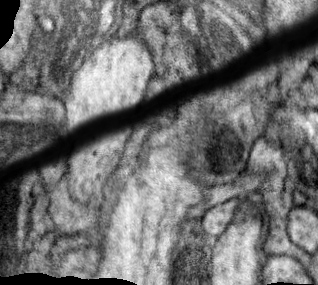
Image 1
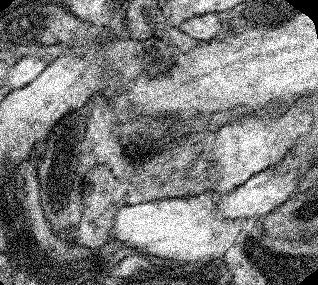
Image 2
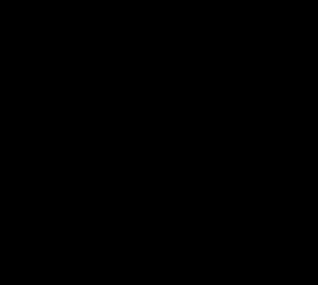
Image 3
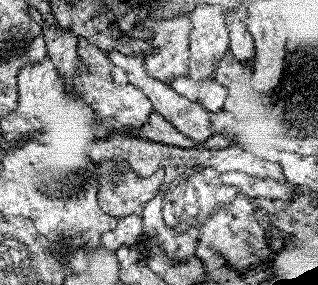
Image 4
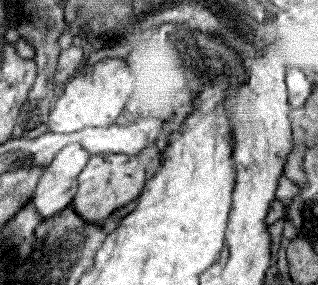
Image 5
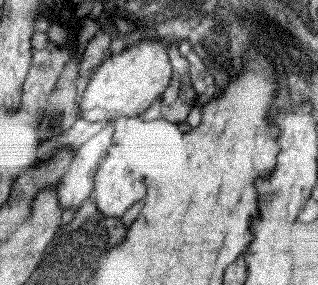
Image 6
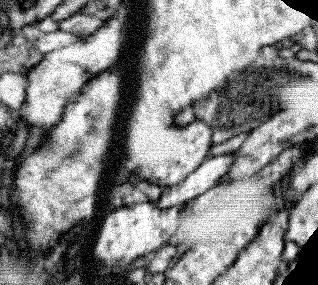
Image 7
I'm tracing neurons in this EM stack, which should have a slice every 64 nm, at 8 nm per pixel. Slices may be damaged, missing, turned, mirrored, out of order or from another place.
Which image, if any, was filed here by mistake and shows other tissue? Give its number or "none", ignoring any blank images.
4

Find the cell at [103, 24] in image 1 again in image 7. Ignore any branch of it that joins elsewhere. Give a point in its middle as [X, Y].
[159, 261]

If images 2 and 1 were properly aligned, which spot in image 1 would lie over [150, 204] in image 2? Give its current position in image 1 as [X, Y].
[143, 89]

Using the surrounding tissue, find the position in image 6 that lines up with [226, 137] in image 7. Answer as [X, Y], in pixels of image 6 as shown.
[86, 206]

